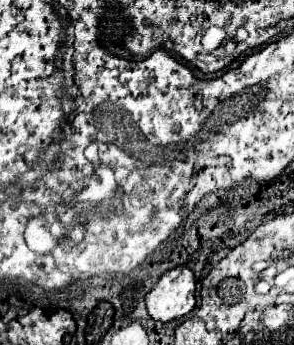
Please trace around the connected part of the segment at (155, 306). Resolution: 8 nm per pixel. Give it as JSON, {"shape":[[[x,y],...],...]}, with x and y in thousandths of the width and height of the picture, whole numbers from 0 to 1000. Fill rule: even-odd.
{"shape":[[[643,774],[575,780],[493,855],[493,884],[527,930],[588,930],[663,890],[663,803]]]}

